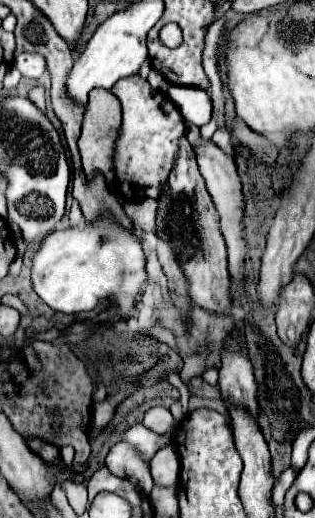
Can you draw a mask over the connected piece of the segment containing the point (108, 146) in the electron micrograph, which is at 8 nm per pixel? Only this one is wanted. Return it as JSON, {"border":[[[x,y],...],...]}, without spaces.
{"border":[[[91,90],[89,92],[89,102],[85,106],[83,114],[83,128],[79,136],[79,150],[81,150],[81,160],[83,160],[83,170],[87,178],[93,178],[95,172],[101,172],[107,182],[115,178],[113,172],[113,144],[119,136],[119,126],[121,126],[121,106],[119,100],[109,92],[109,90]]]}

